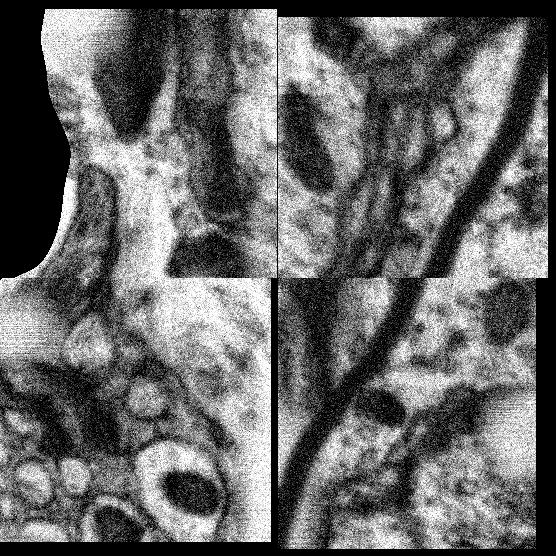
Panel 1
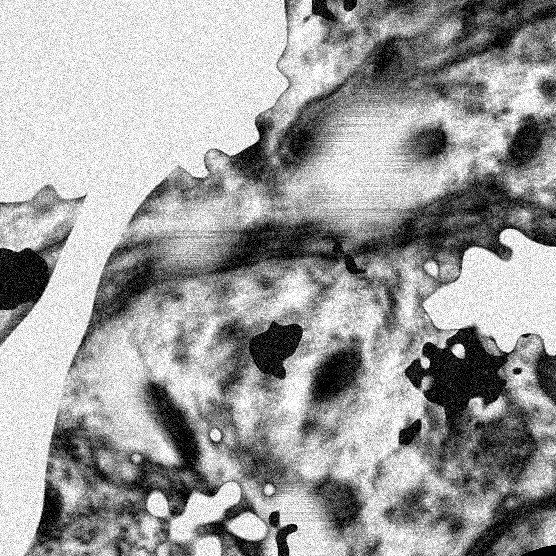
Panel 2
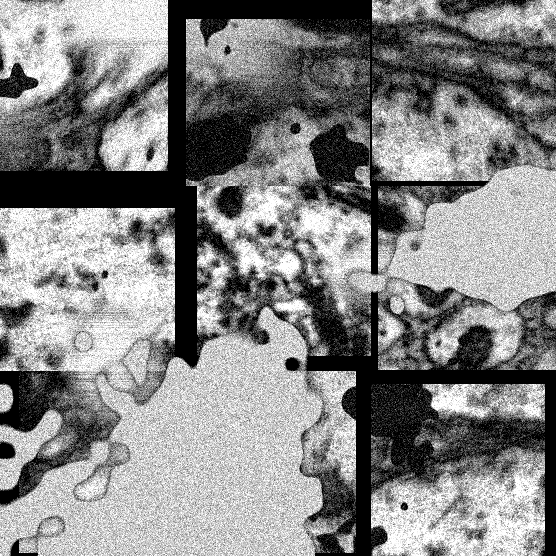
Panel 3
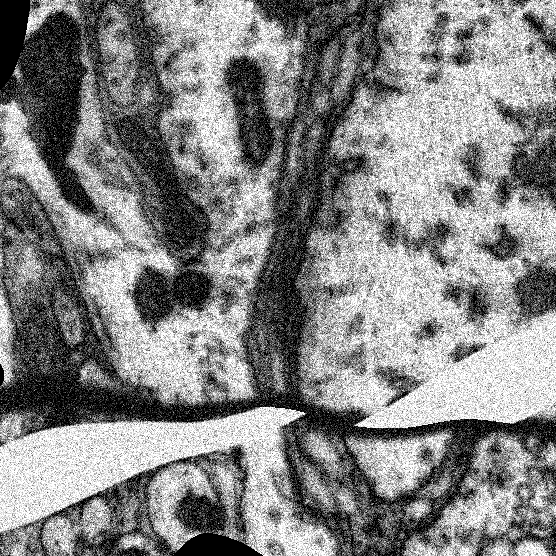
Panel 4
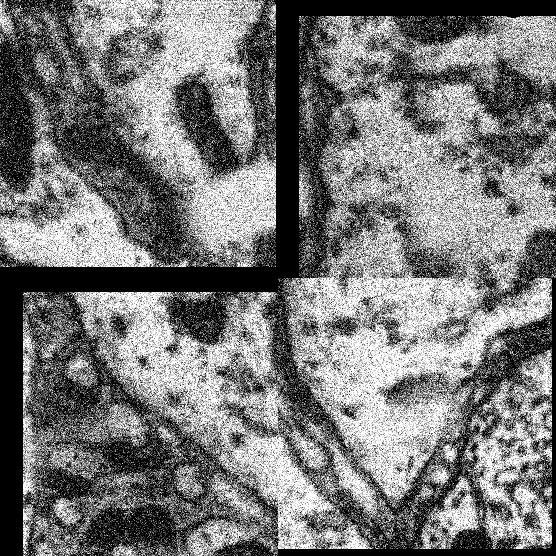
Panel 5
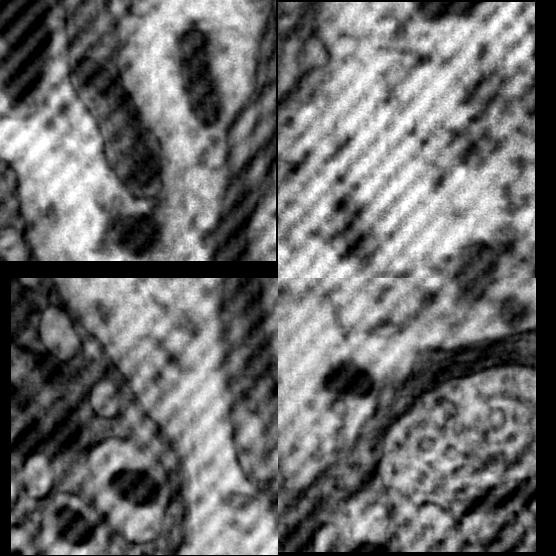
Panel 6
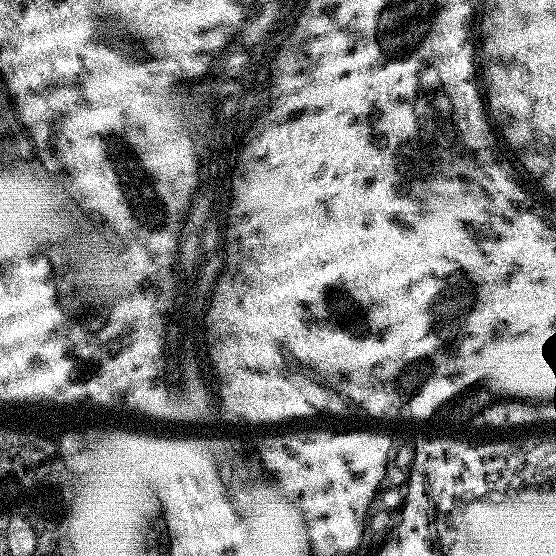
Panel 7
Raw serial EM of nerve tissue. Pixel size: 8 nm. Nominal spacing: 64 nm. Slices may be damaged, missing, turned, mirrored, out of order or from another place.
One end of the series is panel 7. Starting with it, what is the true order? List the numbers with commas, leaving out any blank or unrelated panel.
7, 2, 5, 6, 1, 3, 4

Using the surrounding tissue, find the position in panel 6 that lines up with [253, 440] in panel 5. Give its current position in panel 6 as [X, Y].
[170, 374]

